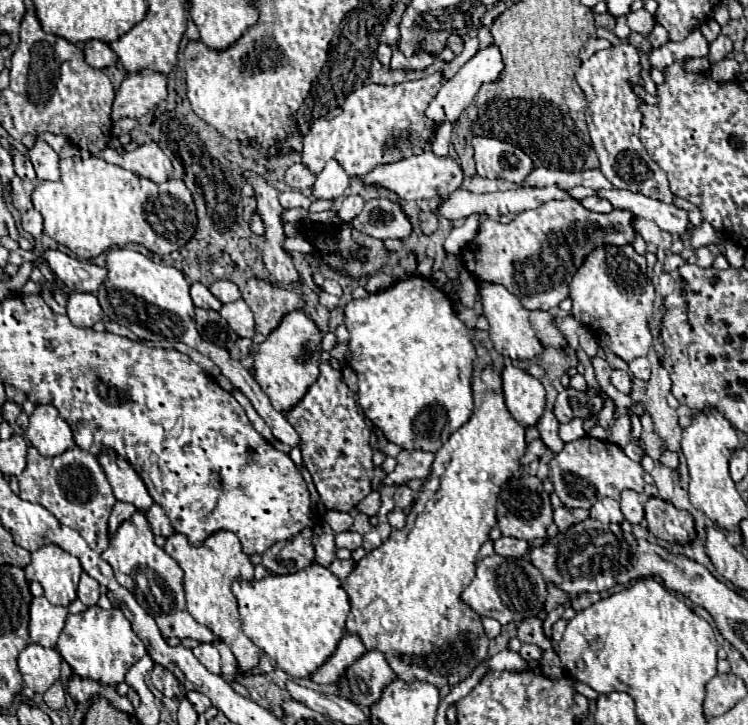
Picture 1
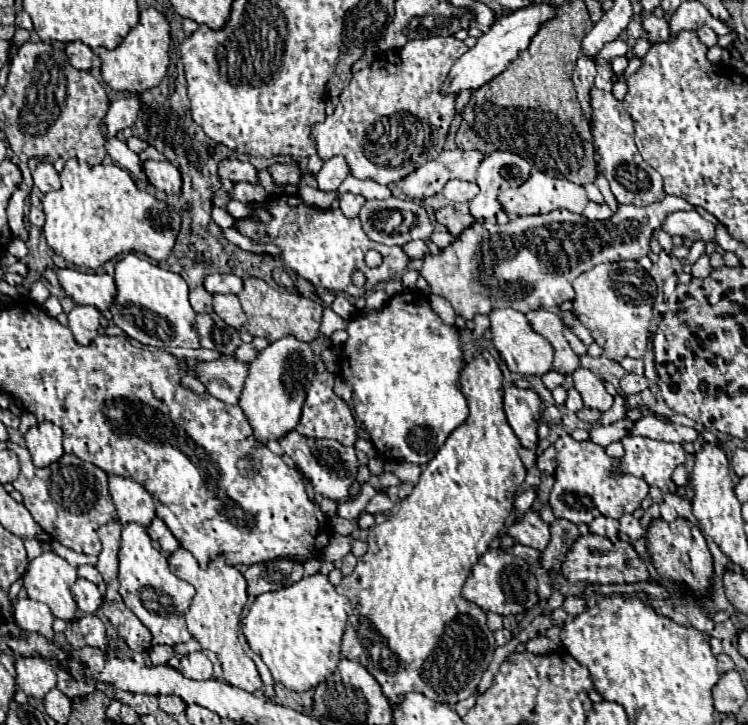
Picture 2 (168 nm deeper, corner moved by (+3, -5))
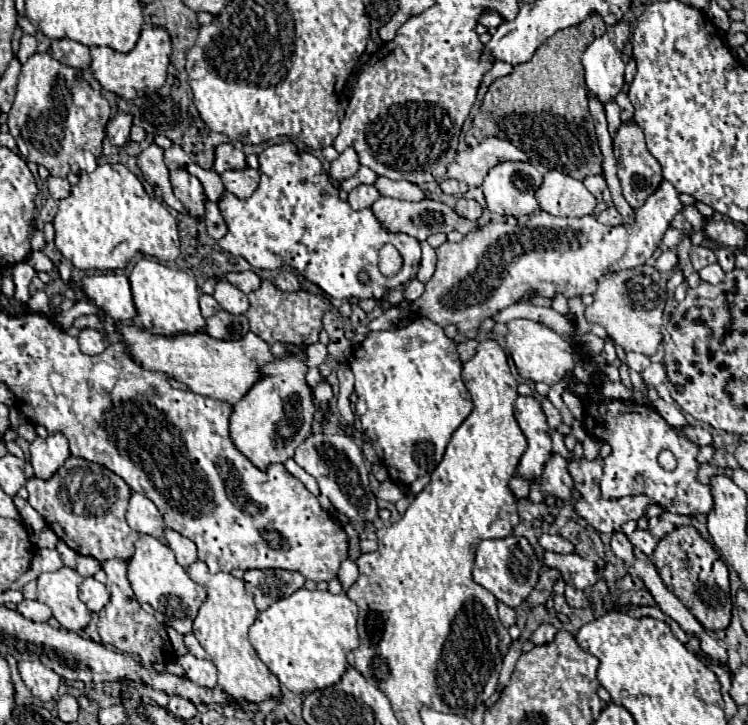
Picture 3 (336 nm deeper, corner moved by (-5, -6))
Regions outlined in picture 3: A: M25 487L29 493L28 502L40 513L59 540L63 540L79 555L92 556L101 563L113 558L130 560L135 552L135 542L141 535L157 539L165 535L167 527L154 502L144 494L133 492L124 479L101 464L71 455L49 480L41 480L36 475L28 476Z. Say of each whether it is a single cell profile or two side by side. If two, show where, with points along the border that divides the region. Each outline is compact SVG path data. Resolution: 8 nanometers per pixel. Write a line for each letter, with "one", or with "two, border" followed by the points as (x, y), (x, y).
A: two, border (132, 491), (125, 511), (125, 519), (134, 530), (141, 534)

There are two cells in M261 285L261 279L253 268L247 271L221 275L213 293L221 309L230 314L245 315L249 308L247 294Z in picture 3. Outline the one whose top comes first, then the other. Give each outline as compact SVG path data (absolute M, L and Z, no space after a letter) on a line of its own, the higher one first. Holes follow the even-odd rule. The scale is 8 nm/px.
M253 268L247 271L221 275L220 278L228 280L228 282L234 284L234 286L238 287L238 289L242 290L246 295L254 292L254 290L258 289L261 285L261 279Z
M218 279L213 296L219 307L226 310L226 312L230 312L230 314L245 315L245 312L248 311L249 300L247 295L228 280Z

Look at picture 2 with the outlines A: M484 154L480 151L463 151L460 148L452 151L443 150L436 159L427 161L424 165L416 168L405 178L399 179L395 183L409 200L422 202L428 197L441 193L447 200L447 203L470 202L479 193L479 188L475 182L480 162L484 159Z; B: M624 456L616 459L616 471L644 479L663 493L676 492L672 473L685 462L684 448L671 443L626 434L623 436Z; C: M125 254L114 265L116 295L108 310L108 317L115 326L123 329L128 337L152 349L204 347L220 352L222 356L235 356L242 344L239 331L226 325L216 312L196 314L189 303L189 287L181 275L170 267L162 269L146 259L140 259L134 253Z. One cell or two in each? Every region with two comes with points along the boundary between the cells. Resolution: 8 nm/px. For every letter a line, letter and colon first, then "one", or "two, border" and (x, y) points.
A: two, border (474, 182), (451, 179), (443, 187), (441, 194)
B: one
C: two, border (196, 314), (194, 327), (201, 346)

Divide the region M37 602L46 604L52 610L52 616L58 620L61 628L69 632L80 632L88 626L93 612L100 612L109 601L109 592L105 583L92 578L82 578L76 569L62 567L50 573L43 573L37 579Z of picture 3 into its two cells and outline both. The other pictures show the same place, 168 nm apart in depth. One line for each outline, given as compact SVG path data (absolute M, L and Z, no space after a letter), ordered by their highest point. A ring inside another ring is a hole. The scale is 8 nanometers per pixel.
M62 567L38 576L37 602L46 604L61 628L80 632L88 626L92 612L79 598L79 585L85 578L76 569Z
M88 577L79 585L79 598L92 613L98 613L107 606L110 596L105 583Z

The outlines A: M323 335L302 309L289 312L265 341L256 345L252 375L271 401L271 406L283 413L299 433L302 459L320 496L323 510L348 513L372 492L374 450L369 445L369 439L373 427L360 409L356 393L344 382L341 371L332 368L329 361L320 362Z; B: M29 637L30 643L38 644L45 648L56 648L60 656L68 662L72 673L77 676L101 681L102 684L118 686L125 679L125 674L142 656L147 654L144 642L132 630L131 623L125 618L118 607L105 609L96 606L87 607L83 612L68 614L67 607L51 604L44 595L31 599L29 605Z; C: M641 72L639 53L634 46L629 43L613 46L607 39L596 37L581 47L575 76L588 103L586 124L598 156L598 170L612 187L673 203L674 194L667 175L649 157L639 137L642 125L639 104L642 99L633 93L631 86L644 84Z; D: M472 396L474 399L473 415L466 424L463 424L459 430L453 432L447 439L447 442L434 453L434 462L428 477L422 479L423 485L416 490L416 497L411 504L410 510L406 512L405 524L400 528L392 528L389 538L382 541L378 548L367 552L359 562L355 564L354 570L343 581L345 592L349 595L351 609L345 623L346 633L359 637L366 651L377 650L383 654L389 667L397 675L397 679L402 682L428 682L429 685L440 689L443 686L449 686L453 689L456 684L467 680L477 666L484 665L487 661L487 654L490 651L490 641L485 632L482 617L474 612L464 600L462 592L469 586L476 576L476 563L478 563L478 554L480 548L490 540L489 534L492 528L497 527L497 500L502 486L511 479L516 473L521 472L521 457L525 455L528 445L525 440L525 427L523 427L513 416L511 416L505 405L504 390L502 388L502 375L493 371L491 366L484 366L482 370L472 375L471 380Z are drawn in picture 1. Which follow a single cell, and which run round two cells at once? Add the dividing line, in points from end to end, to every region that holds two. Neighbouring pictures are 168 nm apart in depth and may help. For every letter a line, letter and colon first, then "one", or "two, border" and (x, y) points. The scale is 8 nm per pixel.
A: two, border (320, 362), (319, 373), (312, 384), (301, 399), (283, 414)
B: two, border (68, 614), (58, 635), (56, 647)
C: two, border (612, 45), (599, 49), (584, 61), (579, 62)
D: one

